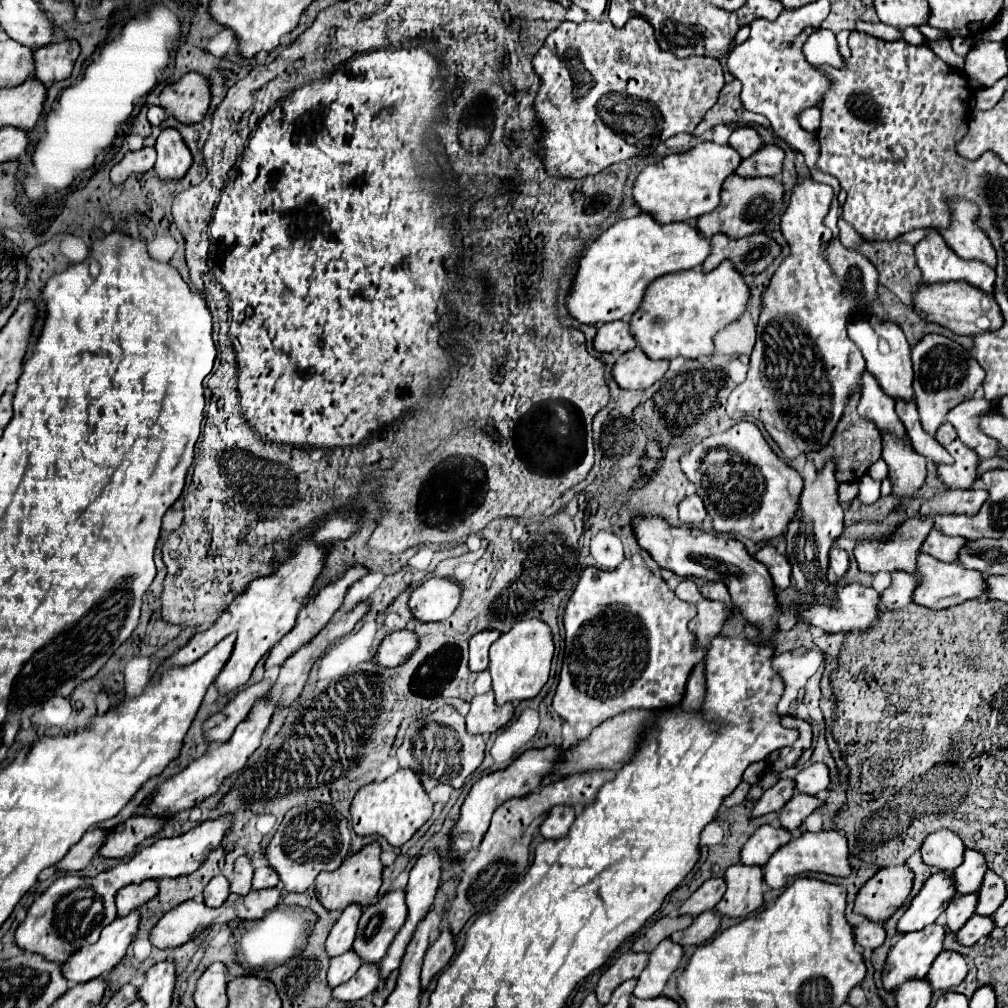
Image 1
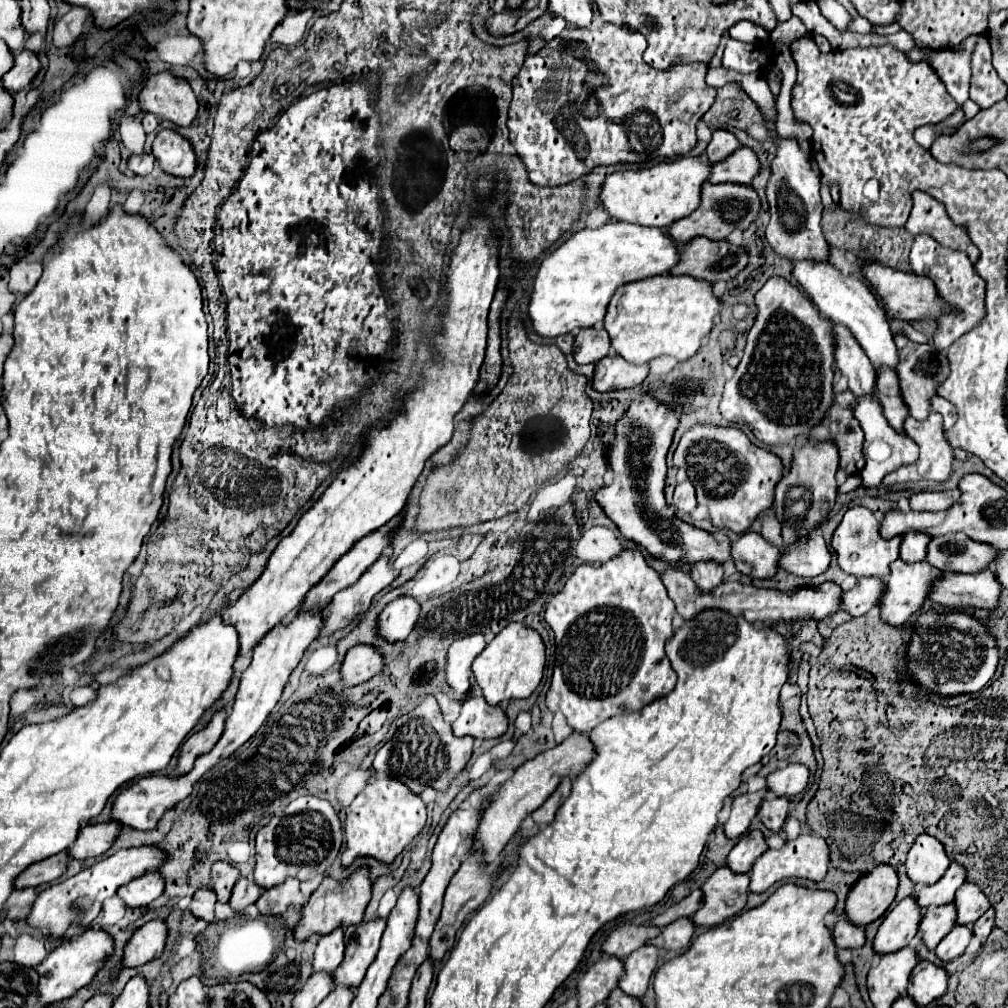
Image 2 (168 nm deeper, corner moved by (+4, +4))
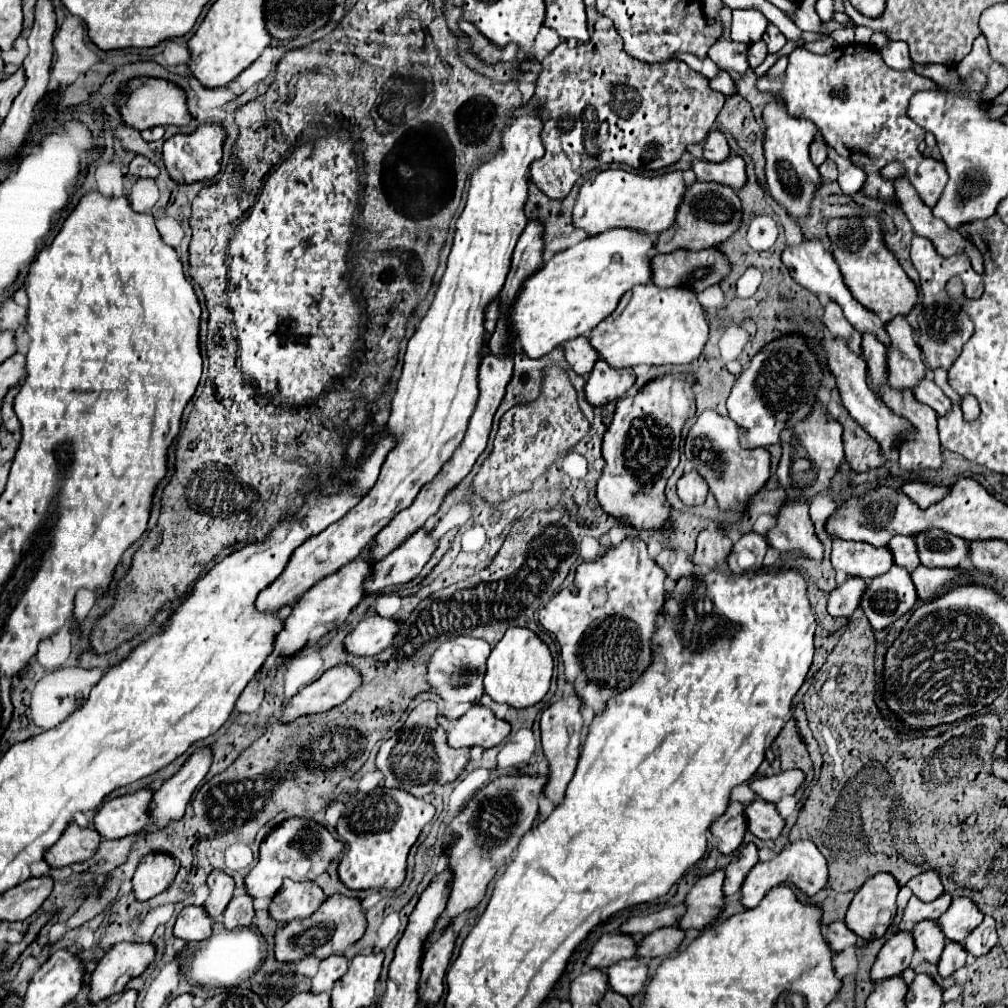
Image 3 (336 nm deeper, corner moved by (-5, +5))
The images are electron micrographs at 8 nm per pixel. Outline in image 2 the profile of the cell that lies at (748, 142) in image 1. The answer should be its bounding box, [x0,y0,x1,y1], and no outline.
[706,128,740,164]

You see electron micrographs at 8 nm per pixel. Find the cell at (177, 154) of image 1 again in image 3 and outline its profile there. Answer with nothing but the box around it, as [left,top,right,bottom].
[163,125,225,183]

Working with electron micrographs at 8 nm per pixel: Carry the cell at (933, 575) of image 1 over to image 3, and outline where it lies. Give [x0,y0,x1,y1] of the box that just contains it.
[861,565,919,631]

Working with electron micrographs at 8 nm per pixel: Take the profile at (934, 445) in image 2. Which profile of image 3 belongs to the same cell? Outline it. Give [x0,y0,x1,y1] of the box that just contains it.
[881,385,943,471]

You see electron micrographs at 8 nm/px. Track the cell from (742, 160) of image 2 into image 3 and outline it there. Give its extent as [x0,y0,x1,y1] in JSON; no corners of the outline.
[691,155,747,191]

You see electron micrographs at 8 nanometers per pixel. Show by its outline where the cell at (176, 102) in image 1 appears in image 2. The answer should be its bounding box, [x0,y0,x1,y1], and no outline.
[138,72,198,126]

